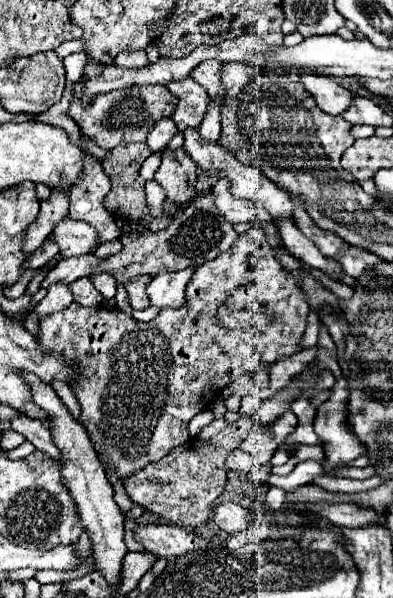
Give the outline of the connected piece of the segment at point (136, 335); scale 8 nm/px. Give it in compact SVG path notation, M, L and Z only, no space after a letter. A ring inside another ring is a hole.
M258 224L246 234L240 234L230 250L208 260L194 272L186 286L186 304L188 306L176 310L162 308L160 314L146 324L132 320L122 310L102 306L84 308L76 302L62 312L38 314L38 340L44 352L60 352L82 368L80 380L72 386L76 400L82 406L82 424L86 426L98 456L108 458L120 480L152 460L164 458L172 448L190 440L188 422L208 408L206 390L222 390L232 384L232 376L238 374L238 368L240 376L260 370L270 372L270 366L280 356L292 356L302 350L300 342L310 308L296 284L284 276L282 266L274 258L272 246L266 242L266 232ZM220 304L228 304L230 310L266 312L272 318L272 324L266 326L260 322L246 328L222 328L214 314Z

